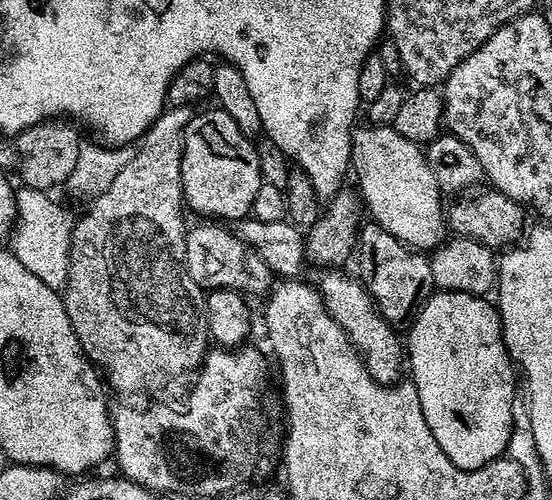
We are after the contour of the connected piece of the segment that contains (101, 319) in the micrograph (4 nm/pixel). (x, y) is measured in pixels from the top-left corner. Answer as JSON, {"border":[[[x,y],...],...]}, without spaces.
{"border":[[[173,106],[165,109],[159,120],[144,135],[142,142],[145,146],[131,155],[129,163],[122,168],[106,192],[87,203],[86,208],[88,208],[88,211],[81,218],[77,217],[75,219],[72,228],[70,272],[62,291],[66,316],[70,316],[70,324],[78,336],[80,347],[84,349],[84,355],[88,357],[89,362],[96,367],[97,371],[103,375],[107,385],[109,387],[112,385],[120,394],[140,394],[143,390],[150,389],[159,378],[180,378],[183,374],[190,373],[189,375],[191,375],[193,372],[199,371],[200,363],[203,362],[205,354],[210,349],[208,317],[204,307],[206,294],[198,284],[194,284],[194,280],[190,280],[188,269],[184,267],[182,261],[186,225],[184,226],[184,218],[180,215],[180,206],[182,210],[182,203],[184,202],[184,193],[180,184],[182,180],[180,161],[182,160],[182,148],[184,147],[184,132],[188,129],[188,125],[192,123],[194,117],[193,111],[190,111],[191,109],[188,106]]]}

